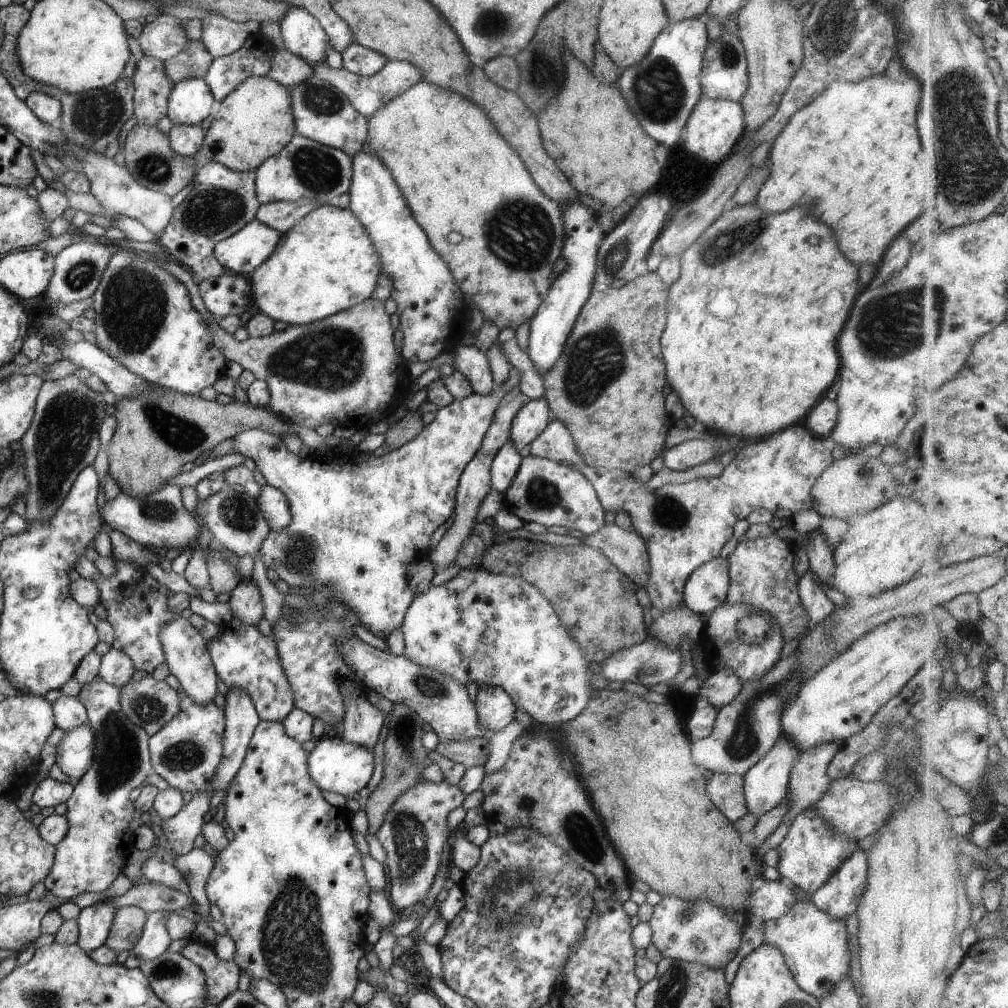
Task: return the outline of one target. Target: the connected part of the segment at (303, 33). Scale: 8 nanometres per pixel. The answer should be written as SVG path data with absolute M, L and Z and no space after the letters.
M292 5L278 21L279 34L285 50L303 57L307 64L321 64L325 60L327 37L316 18L304 8Z

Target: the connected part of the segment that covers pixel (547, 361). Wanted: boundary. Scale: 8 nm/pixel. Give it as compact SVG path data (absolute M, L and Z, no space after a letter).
M579 198L567 206L561 206L561 218L565 228L565 238L561 244L561 256L567 264L561 274L556 275L541 304L535 309L529 322L529 336L526 354L536 371L543 375L559 358L568 332L571 332L575 319L583 304L591 294L591 282L595 278L595 254L597 242L603 238L603 231L595 222L591 210Z

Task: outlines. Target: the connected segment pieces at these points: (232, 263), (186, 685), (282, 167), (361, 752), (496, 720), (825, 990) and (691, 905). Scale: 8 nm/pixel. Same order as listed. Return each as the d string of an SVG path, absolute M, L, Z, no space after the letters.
M253 219L231 236L217 242L212 253L224 269L248 277L275 251L279 238L279 231Z
M179 615L159 630L159 642L169 672L177 678L179 687L195 704L205 706L212 702L217 692L217 675L207 652L207 639L202 637L187 619Z
M293 135L289 144L267 157L254 170L254 190L260 203L295 201L301 198L329 205L346 192L351 184L351 157L345 152L325 146L301 135Z
M320 736L315 739L313 749L307 757L307 772L319 790L335 792L344 797L349 797L352 793L364 788L373 773L373 766L372 750L342 741L339 736Z
M481 686L477 690L474 705L477 720L489 735L503 729L514 719L515 705L499 686Z
M809 896L792 904L783 916L775 920L764 920L762 924L762 942L779 948L779 952L783 954L785 966L803 992L820 1000L825 994L829 994L829 990L847 974L851 957L845 919L831 918L827 912L819 910Z
M665 897L653 905L648 923L651 927L650 943L662 958L694 962L721 970L735 957L743 928L732 920L731 912L725 912L705 900L683 902L679 898Z

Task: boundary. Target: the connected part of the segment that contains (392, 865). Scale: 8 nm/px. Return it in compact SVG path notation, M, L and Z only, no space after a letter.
M443 779L437 784L423 780L399 794L399 798L384 814L375 836L385 851L383 864L386 878L389 878L387 894L395 909L409 911L427 895L441 864L443 846L450 835L445 818L448 812L460 806L463 799L463 793L457 785L451 786Z

